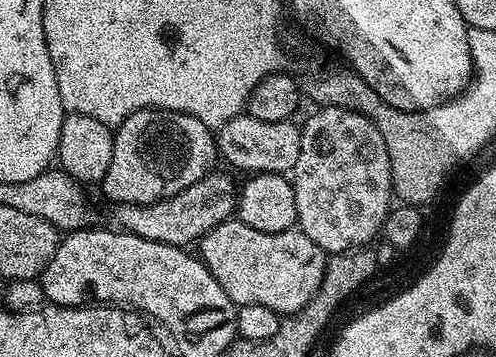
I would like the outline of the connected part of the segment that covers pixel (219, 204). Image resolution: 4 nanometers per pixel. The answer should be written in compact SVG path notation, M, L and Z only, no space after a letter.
M211 170L206 173L200 182L192 182L188 190L180 190L180 194L172 194L172 198L164 198L155 204L119 204L113 210L114 216L118 219L117 227L123 232L131 232L133 236L148 238L152 242L171 244L177 248L186 248L201 240L202 236L212 230L225 220L231 219L236 212L236 180L229 176L231 173Z

